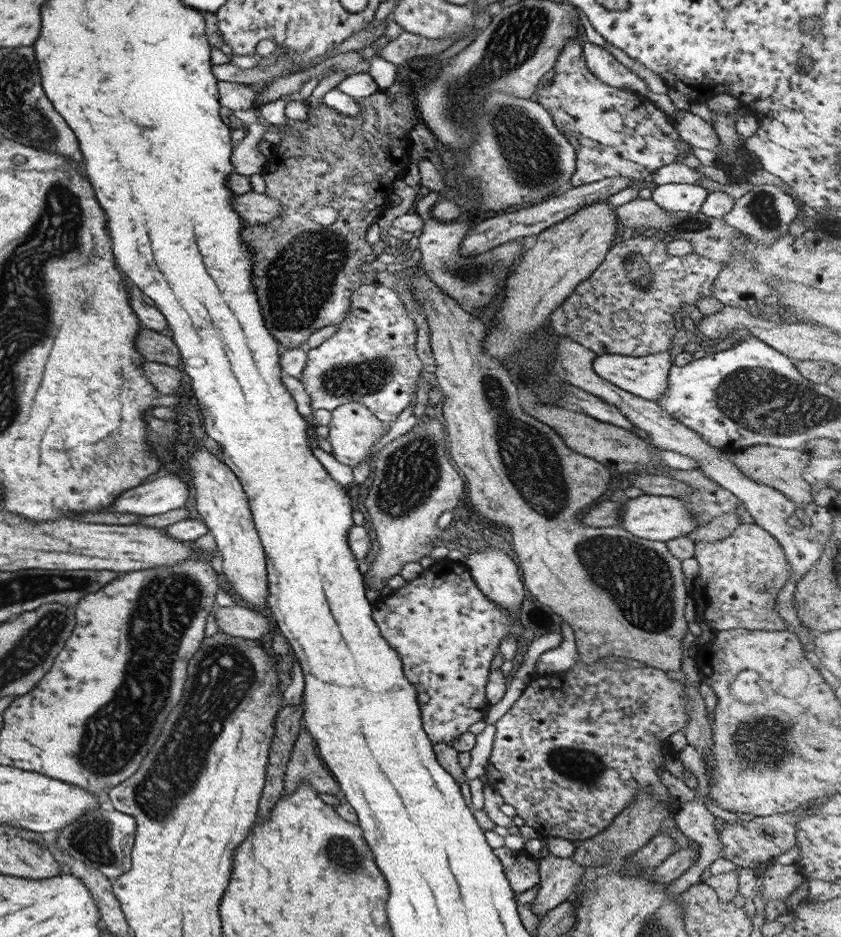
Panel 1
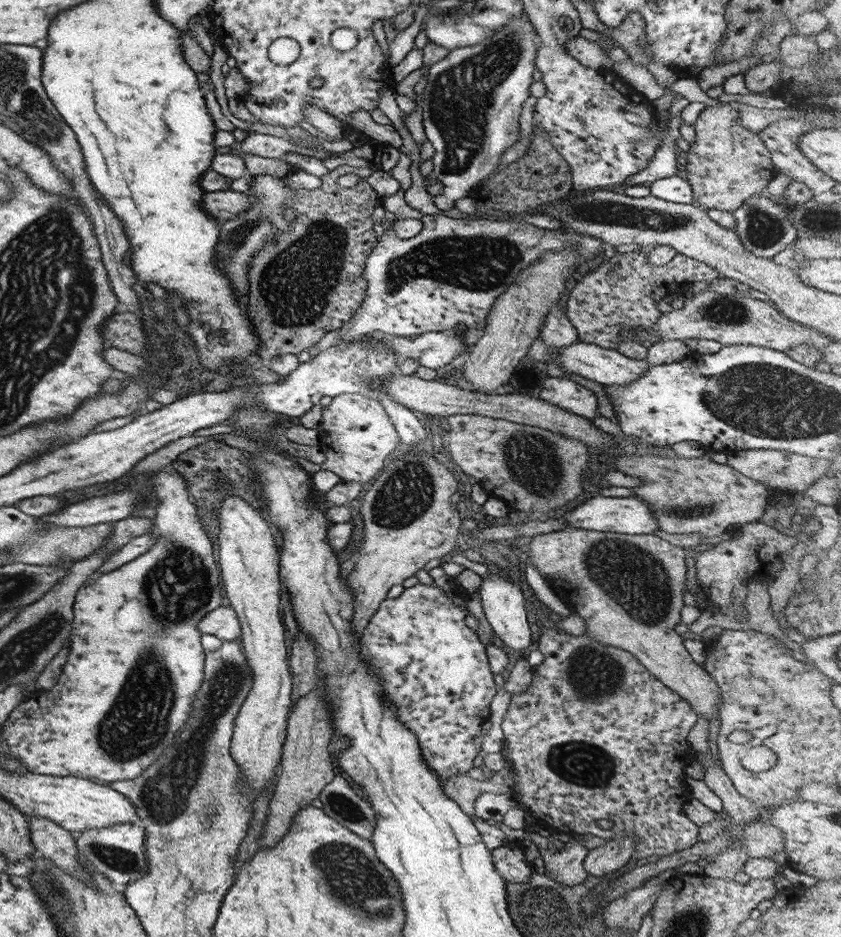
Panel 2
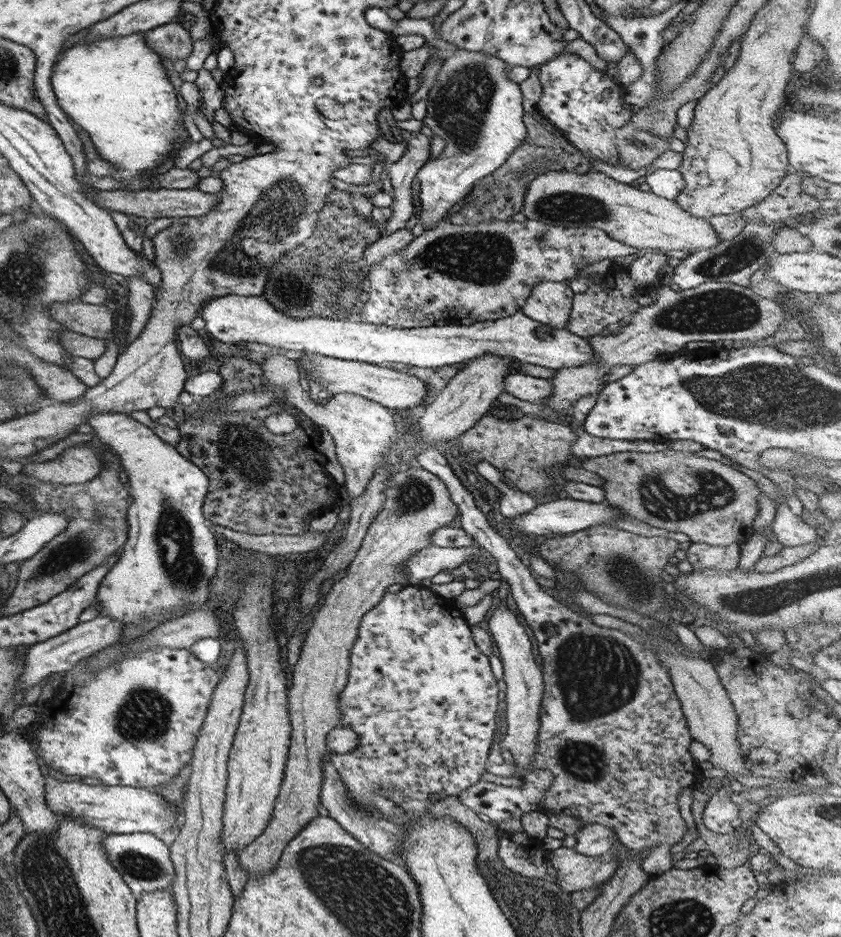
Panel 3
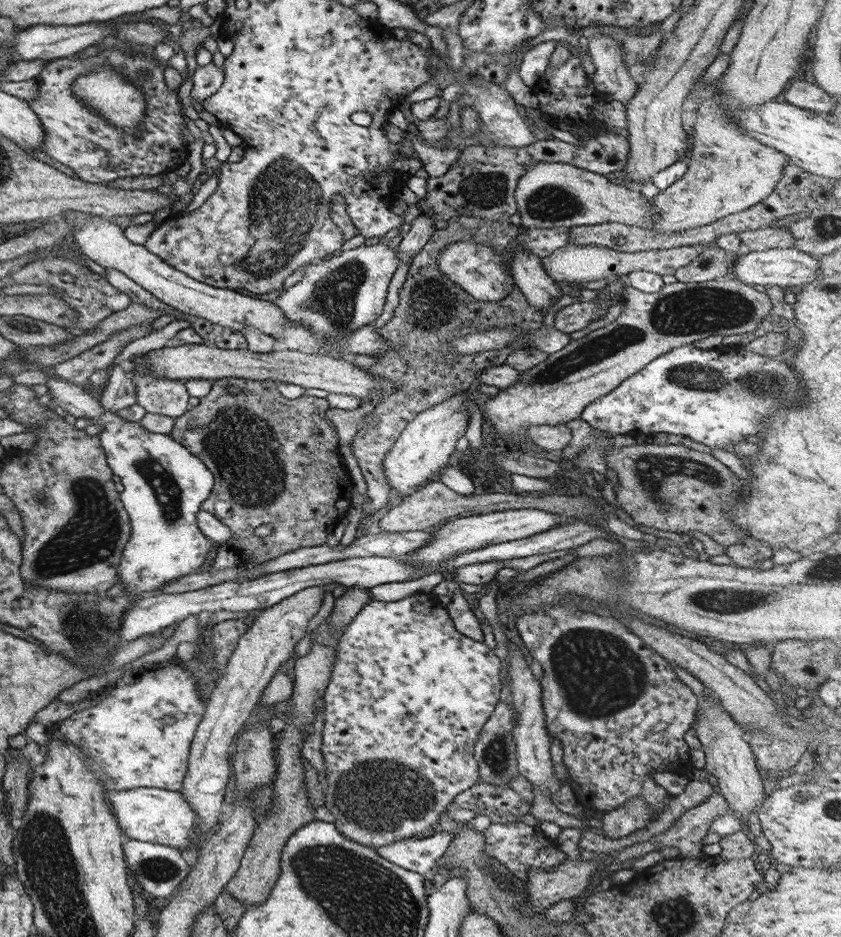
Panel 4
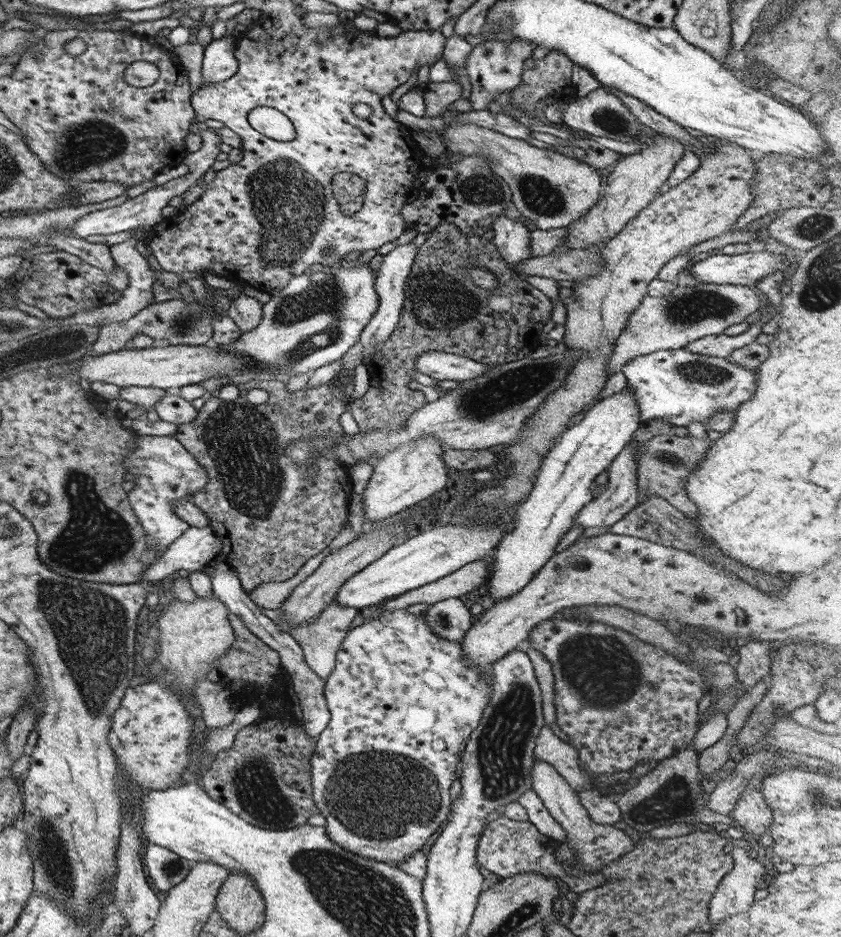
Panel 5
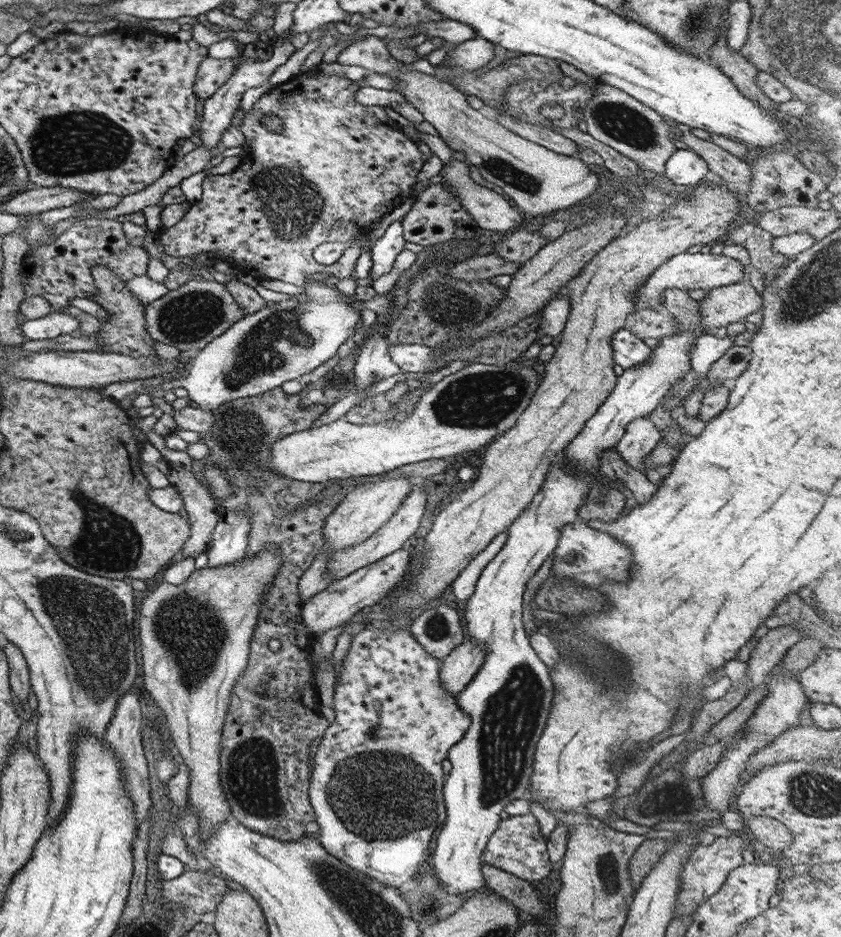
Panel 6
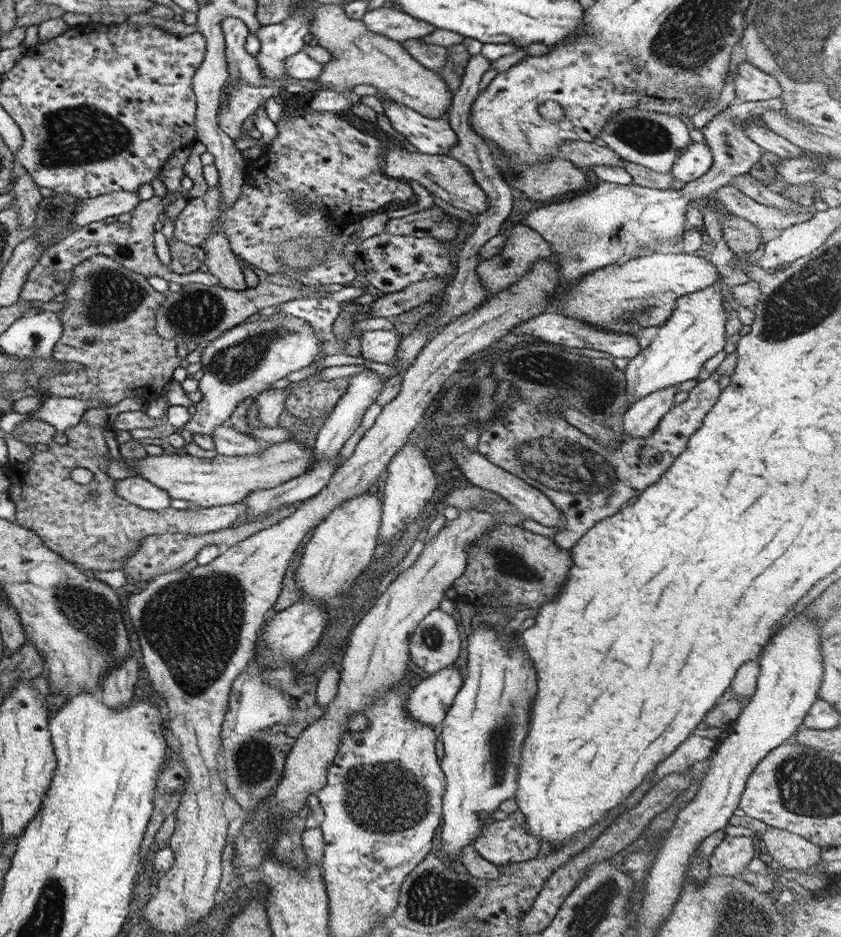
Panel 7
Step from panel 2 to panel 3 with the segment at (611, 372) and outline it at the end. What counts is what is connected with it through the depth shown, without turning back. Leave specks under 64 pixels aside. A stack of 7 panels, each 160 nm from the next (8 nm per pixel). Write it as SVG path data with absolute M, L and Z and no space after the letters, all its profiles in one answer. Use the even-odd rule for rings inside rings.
M233 296L213 298L203 304L198 316L205 321L202 333L213 340L234 343L258 342L277 346L283 350L328 356L348 361L386 365L401 362L411 367L447 367L457 362L467 362L486 352L552 369L568 369L579 365L596 365L598 358L592 354L585 338L567 330L555 330L535 322L518 311L497 320L477 322L471 326L428 326L417 328L391 328L375 326L354 320L330 317L291 318L268 305L263 298Z

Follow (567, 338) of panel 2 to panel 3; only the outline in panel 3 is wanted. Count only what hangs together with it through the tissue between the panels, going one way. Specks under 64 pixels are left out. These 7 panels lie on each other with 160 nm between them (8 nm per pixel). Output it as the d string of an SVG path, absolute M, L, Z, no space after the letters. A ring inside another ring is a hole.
M539 281L519 311L549 328L567 330L572 297L572 291L563 283Z

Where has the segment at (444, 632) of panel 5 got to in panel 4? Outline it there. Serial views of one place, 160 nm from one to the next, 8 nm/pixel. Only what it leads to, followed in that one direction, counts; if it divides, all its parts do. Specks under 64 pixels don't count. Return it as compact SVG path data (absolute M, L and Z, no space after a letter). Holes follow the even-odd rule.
M455 588L452 593L450 603L444 609L449 615L453 628L467 638L483 643L483 632L479 627L479 622L471 613L463 592L459 588Z

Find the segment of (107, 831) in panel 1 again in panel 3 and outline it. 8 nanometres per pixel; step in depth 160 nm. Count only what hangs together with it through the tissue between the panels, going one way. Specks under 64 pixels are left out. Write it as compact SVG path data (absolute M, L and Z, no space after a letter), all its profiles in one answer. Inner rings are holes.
M149 832L133 834L105 833L102 847L121 879L129 887L134 896L151 890L170 888L174 879L174 868L169 858L169 849Z

